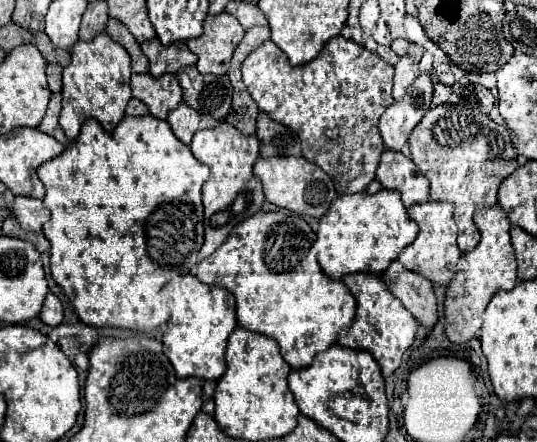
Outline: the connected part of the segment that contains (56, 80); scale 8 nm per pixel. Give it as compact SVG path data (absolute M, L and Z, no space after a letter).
M48 63L46 75L48 75L50 91L52 91L52 93L60 91L60 89L62 89L62 67L58 67L58 65L54 65L54 63Z

